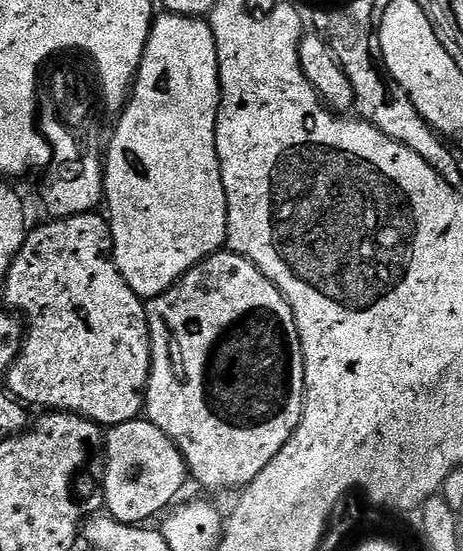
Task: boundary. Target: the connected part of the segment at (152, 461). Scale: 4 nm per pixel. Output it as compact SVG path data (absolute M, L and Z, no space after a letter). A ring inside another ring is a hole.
M150 420L126 422L106 433L104 501L108 513L115 519L122 523L150 523L154 514L162 515L176 501L174 498L186 482L189 482L189 469L182 451Z

